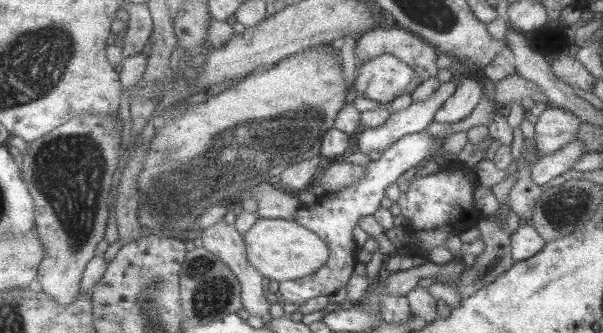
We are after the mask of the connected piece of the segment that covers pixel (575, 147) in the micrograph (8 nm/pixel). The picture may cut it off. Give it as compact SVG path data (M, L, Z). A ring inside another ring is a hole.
M576 137L571 143L557 149L555 153L541 155L532 167L533 181L542 186L559 175L563 176L566 171L573 169L573 165L583 153L587 153L585 145L579 137Z

